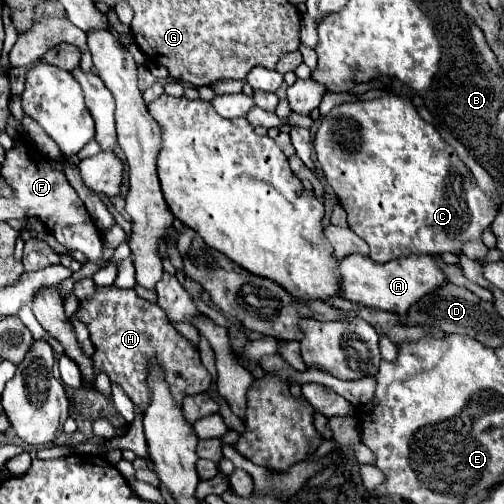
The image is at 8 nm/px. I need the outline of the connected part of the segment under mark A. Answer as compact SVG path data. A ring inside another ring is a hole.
M352 254L340 260L340 272L342 294L346 300L394 314L406 314L408 308L416 304L424 294L430 294L446 284L446 276L432 256L408 256L396 258L386 264L376 264L366 256Z

